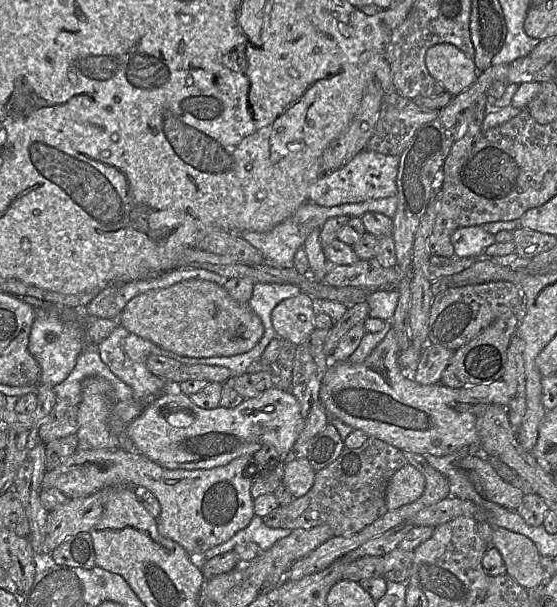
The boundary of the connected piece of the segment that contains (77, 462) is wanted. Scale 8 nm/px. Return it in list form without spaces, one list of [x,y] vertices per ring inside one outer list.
[[[88,377],[81,385],[82,399],[78,405],[78,430],[76,436],[79,448],[56,468],[45,471],[42,477],[42,488],[55,488],[68,498],[80,498],[93,494],[101,489],[115,486],[144,487],[157,498],[161,512],[156,520],[160,535],[181,545],[186,552],[196,559],[245,528],[255,516],[253,498],[250,489],[253,480],[245,474],[245,468],[252,463],[252,455],[244,455],[233,459],[224,466],[212,469],[167,469],[136,451],[125,451],[117,448],[117,438],[109,427],[112,407],[115,403],[112,386],[100,377]]]

